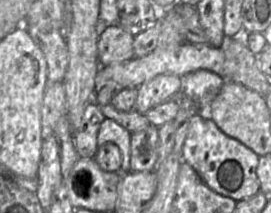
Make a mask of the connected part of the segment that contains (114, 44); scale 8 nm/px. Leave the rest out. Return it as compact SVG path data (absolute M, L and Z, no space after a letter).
M120 24L103 27L97 42L100 66L106 67L133 59L133 41L134 35Z

